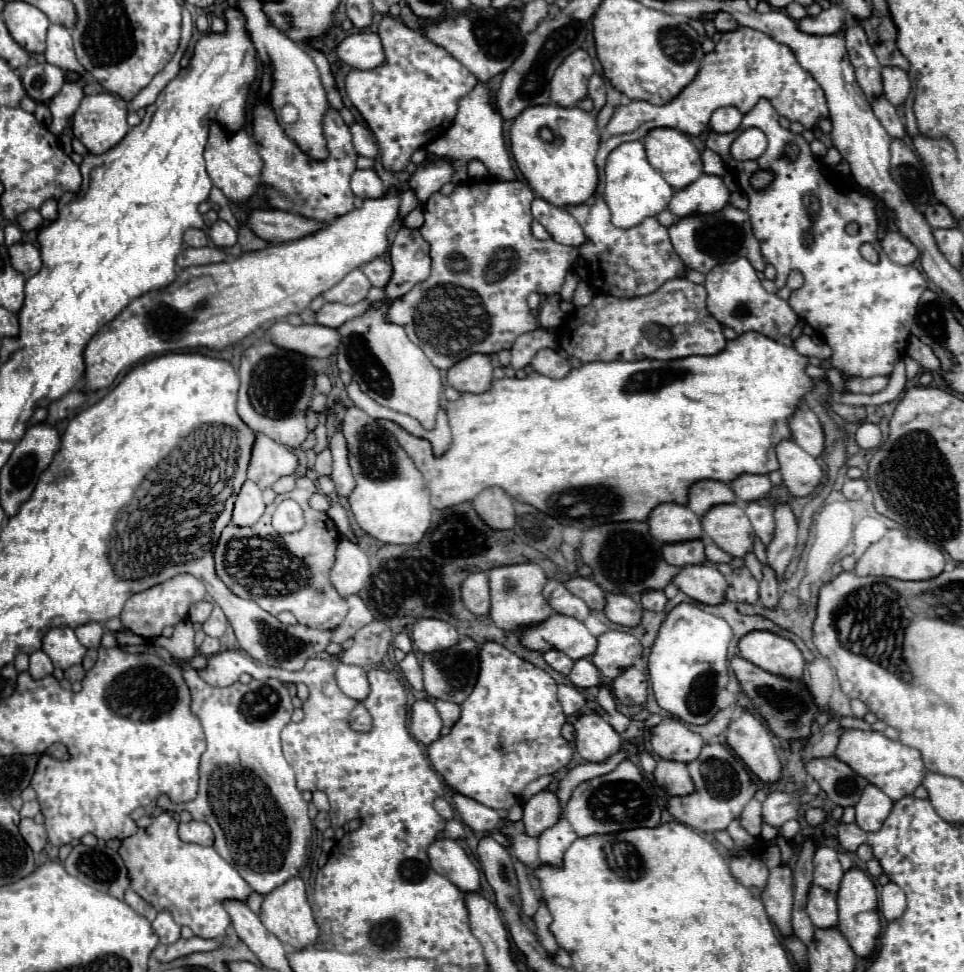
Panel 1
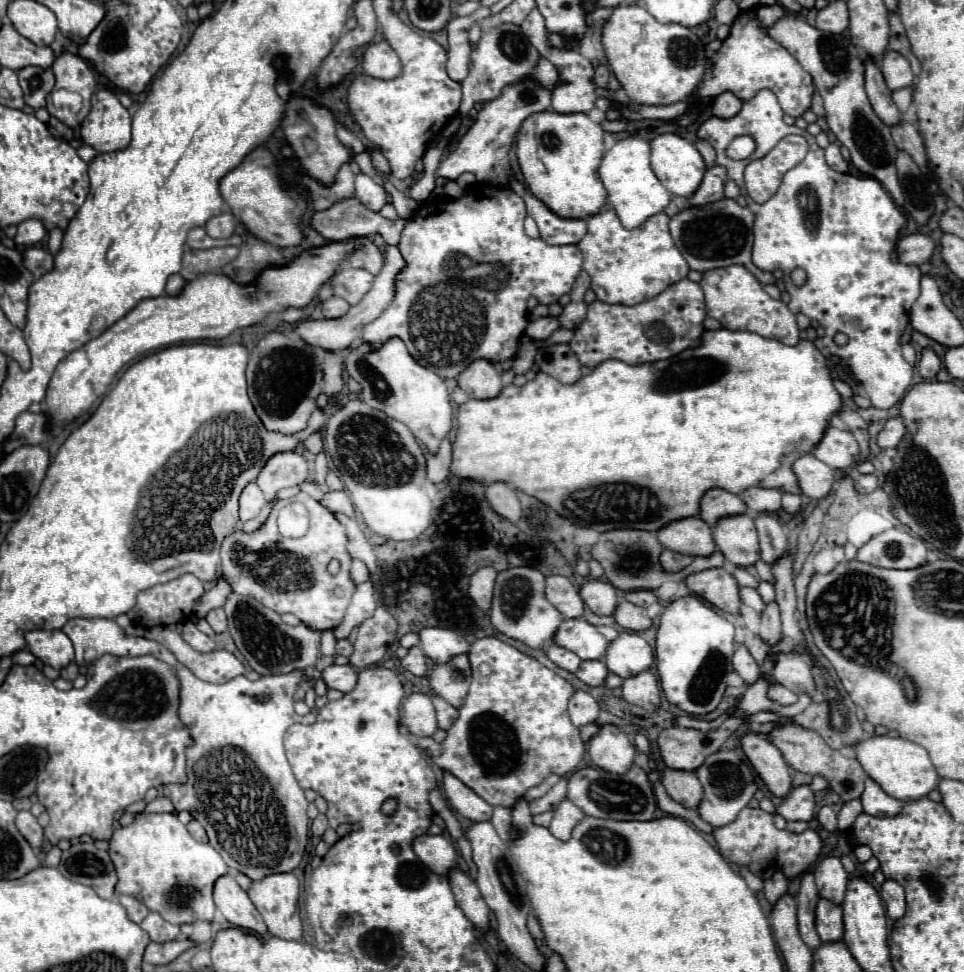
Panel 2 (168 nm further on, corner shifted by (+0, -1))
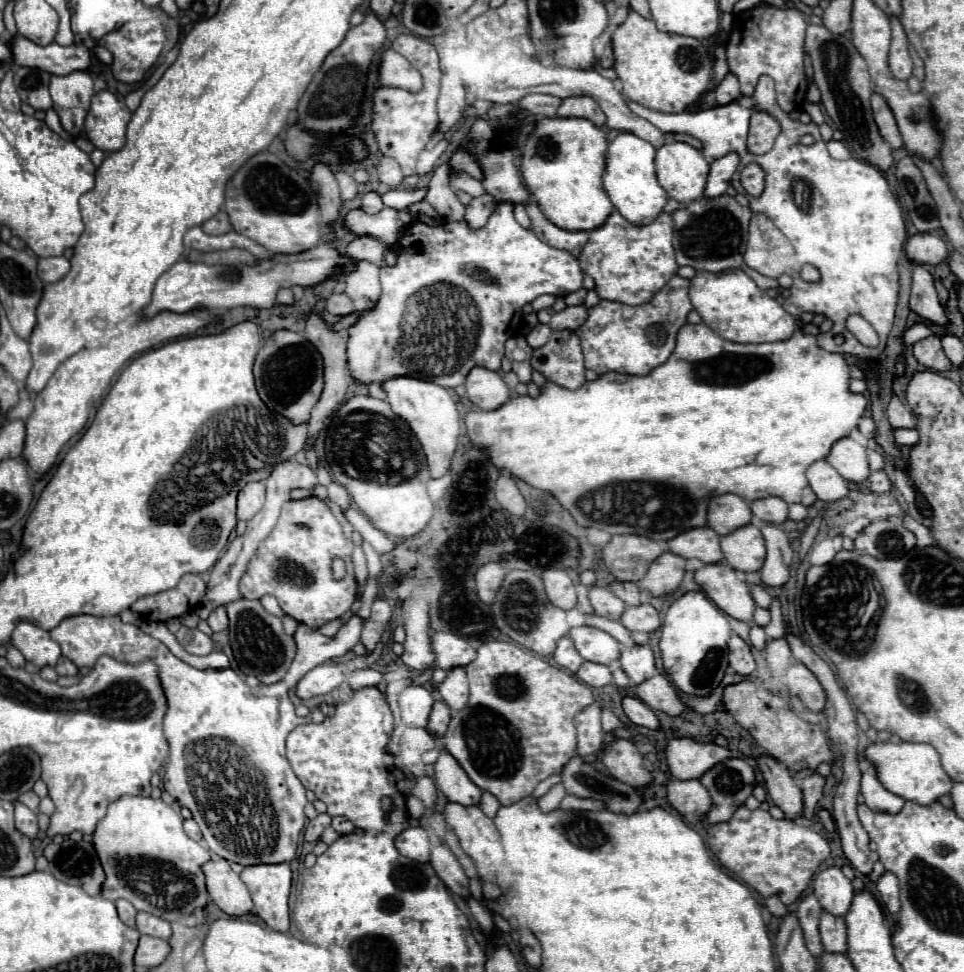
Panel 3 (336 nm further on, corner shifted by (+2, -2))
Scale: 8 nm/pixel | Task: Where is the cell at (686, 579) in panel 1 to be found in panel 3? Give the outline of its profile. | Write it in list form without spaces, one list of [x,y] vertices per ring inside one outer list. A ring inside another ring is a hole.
[[[725,563],[705,565],[695,573],[695,581],[721,611],[745,623],[753,621],[755,601],[751,597],[751,589],[737,577],[733,567]]]

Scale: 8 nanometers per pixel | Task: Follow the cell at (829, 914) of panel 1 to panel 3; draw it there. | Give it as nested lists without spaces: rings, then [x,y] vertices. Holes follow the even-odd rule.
[[[827,911],[821,913],[821,943],[823,949],[829,953],[847,953],[847,931],[845,931],[845,921],[843,917],[835,917]]]

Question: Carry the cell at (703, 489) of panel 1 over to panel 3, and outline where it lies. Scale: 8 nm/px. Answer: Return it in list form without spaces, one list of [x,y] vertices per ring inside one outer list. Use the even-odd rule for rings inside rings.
[[[719,495],[713,497],[709,503],[707,521],[719,535],[727,535],[737,527],[745,527],[751,523],[751,509],[749,503],[743,501],[739,495]]]

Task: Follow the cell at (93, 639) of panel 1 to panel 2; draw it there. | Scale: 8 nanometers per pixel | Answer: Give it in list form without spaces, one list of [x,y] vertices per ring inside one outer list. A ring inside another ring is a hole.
[[[73,618],[73,620],[69,620],[69,622],[63,626],[63,632],[65,632],[65,634],[71,638],[71,642],[73,642],[73,648],[75,648],[75,662],[77,662],[79,666],[87,666],[87,664],[91,664],[95,658],[99,658],[99,656],[103,656],[103,654],[107,652],[107,654],[113,654],[113,656],[153,654],[153,656],[157,656],[159,660],[171,664],[171,666],[177,670],[177,678],[179,678],[179,682],[181,682],[181,706],[179,706],[179,718],[181,718],[181,722],[191,730],[191,736],[193,736],[195,742],[193,742],[191,748],[187,748],[187,782],[181,784],[181,786],[177,786],[177,784],[167,784],[165,790],[163,790],[163,794],[165,794],[167,798],[171,798],[171,802],[173,802],[173,806],[175,806],[177,812],[187,810],[193,818],[197,818],[197,820],[201,822],[201,826],[207,830],[209,844],[223,856],[223,860],[227,862],[229,868],[233,868],[233,870],[237,870],[237,872],[249,876],[251,880],[265,878],[267,874],[293,872],[293,870],[295,870],[295,862],[291,862],[291,860],[293,860],[293,854],[299,850],[299,846],[307,844],[307,834],[309,834],[307,804],[309,804],[309,802],[305,800],[303,790],[299,788],[299,784],[297,784],[297,780],[295,780],[295,776],[293,776],[293,772],[291,772],[291,766],[289,766],[289,762],[287,762],[285,748],[283,748],[283,734],[285,734],[285,730],[287,730],[291,724],[295,724],[295,722],[305,722],[305,724],[311,724],[311,722],[313,722],[313,714],[299,716],[299,714],[293,710],[293,692],[295,692],[297,684],[301,682],[301,674],[303,674],[303,672],[301,672],[301,670],[295,670],[295,672],[289,672],[289,674],[261,676],[261,678],[255,680],[255,682],[247,680],[245,676],[237,676],[237,678],[233,678],[233,680],[229,680],[229,682],[225,682],[225,684],[209,684],[209,682],[199,680],[201,678],[195,678],[195,674],[191,674],[191,670],[187,670],[187,666],[183,666],[183,664],[181,664],[181,662],[179,662],[179,660],[163,646],[163,644],[153,642],[153,640],[147,640],[147,638],[125,636],[125,632],[115,624],[115,620],[107,620],[107,618],[91,618],[91,620],[89,620],[89,618]],[[235,748],[237,748],[237,750],[235,750]],[[243,754],[247,756],[247,760],[251,760],[251,764],[243,764]]]

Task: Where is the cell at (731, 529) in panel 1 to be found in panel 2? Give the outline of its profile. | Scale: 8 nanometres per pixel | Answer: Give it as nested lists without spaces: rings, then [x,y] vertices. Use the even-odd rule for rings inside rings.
[[[735,514],[731,518],[719,518],[713,526],[713,538],[717,550],[735,566],[749,566],[759,560],[759,540],[753,518],[747,514]]]

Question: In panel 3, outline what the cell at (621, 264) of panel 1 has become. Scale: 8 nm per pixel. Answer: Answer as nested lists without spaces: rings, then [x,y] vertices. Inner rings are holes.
[[[613,211],[603,227],[589,233],[589,241],[579,257],[581,269],[595,279],[595,291],[601,299],[621,301],[625,305],[649,303],[653,295],[677,273],[673,237],[673,217],[661,213],[649,225],[631,225],[619,211]]]

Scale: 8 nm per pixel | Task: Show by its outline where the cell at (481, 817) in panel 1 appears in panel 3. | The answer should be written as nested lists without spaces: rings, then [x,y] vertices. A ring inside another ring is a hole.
[[[445,749],[435,761],[435,781],[449,801],[461,805],[477,805],[481,799],[481,789],[469,779],[469,775],[465,775],[457,759],[453,759],[453,755],[449,755]]]

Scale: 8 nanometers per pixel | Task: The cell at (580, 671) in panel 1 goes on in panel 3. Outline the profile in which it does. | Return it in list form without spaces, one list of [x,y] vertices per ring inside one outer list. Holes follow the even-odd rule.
[[[585,661],[581,665],[581,669],[577,671],[577,677],[591,687],[605,687],[605,685],[613,683],[613,675],[611,675],[609,667],[599,665],[599,663],[591,663],[591,661]]]

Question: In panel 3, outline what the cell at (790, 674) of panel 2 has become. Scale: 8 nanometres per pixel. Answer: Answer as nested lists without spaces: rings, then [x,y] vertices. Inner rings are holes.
[[[795,663],[787,671],[787,687],[793,695],[797,695],[805,703],[807,709],[815,713],[825,709],[825,689],[805,665]]]

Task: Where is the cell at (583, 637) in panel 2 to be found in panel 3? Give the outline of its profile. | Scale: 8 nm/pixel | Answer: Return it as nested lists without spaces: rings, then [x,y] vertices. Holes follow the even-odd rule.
[[[575,627],[569,631],[569,637],[573,639],[577,651],[585,661],[611,665],[621,657],[621,643],[613,639],[609,633],[595,629],[595,627]]]

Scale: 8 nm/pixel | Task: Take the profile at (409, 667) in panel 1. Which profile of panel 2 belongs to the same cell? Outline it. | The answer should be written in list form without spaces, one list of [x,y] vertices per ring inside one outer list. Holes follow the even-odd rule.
[[[413,646],[413,648],[409,650],[409,654],[401,660],[401,666],[403,666],[407,672],[411,672],[413,676],[425,676],[427,664],[425,664],[425,654],[421,652],[421,648],[419,648],[419,646]]]

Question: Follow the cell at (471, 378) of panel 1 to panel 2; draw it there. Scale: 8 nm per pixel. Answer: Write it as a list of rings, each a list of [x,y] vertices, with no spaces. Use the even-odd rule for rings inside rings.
[[[475,360],[463,374],[457,378],[457,386],[469,394],[469,398],[495,398],[503,384],[501,384],[501,374],[493,366],[493,362],[487,360]]]

